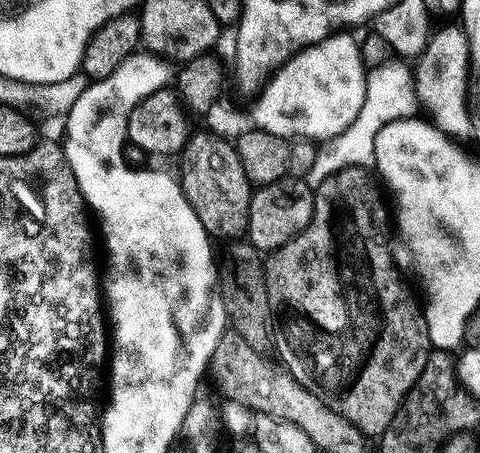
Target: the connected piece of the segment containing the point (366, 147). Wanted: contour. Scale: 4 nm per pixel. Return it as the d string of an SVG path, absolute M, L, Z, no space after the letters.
M385 61L380 67L369 70L366 75L366 97L362 101L362 109L358 117L342 133L338 133L333 139L327 140L317 150L314 165L310 165L310 173L306 177L309 187L316 188L326 181L328 175L341 171L347 167L371 168L376 162L374 157L374 141L383 127L395 119L406 119L415 116L418 111L416 97L416 80L414 71L407 62Z

